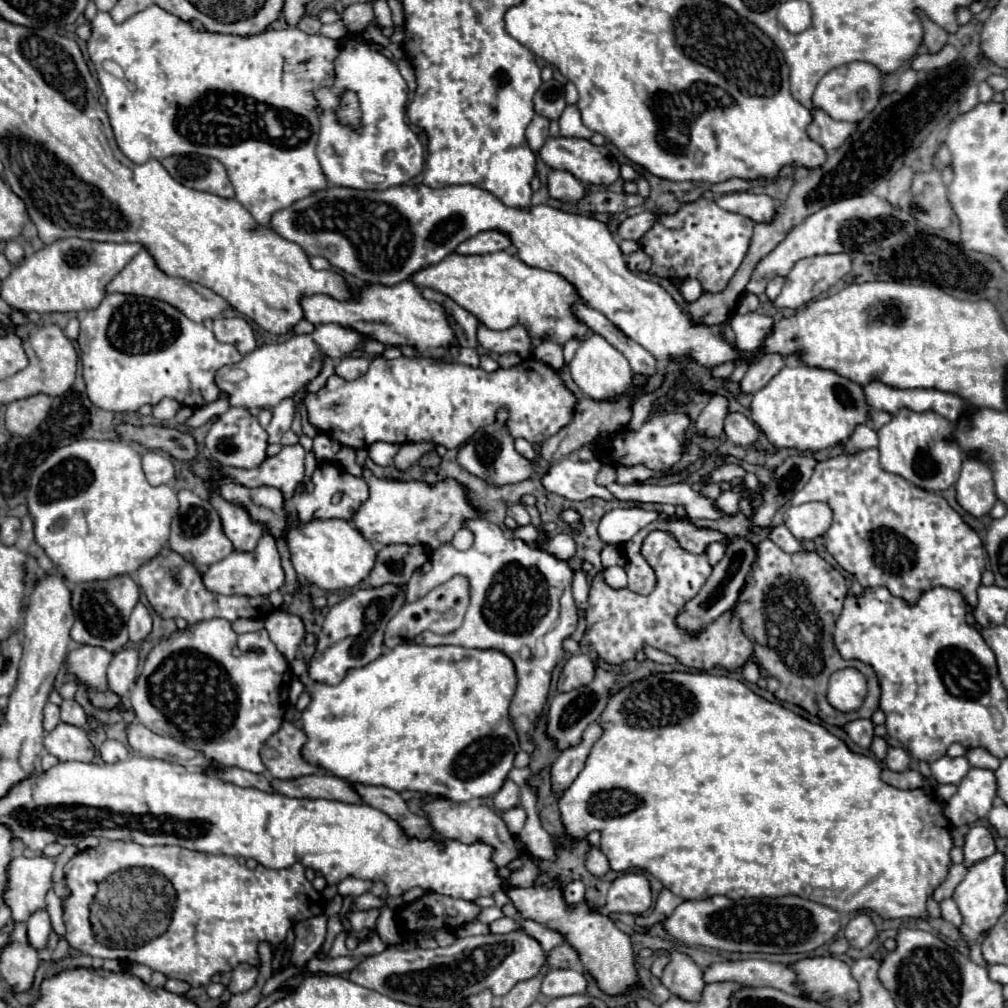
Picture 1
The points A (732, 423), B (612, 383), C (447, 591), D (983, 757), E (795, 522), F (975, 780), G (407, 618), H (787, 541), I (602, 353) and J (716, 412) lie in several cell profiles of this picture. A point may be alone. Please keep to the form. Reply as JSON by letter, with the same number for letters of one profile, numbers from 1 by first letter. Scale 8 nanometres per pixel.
{"A":1,"B":2,"C":3,"D":4,"E":5,"F":6,"G":3,"H":7,"I":2,"J":8}

